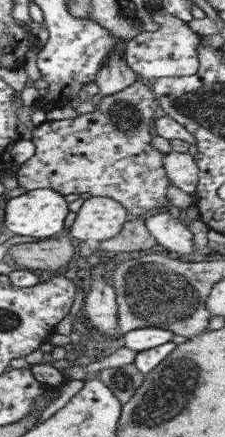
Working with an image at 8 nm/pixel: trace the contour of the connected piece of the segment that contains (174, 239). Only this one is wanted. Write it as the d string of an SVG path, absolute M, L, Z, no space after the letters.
M169 212L152 213L149 217L142 218L156 243L167 251L186 256L195 249L191 232Z

